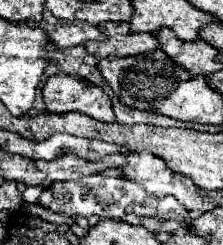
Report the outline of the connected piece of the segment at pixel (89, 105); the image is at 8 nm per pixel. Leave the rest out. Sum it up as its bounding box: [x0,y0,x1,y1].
[44,74,116,122]

